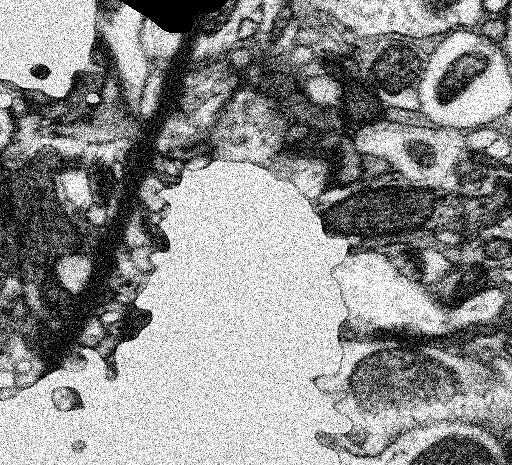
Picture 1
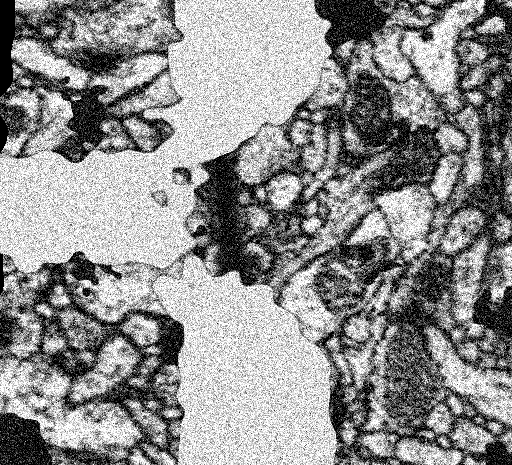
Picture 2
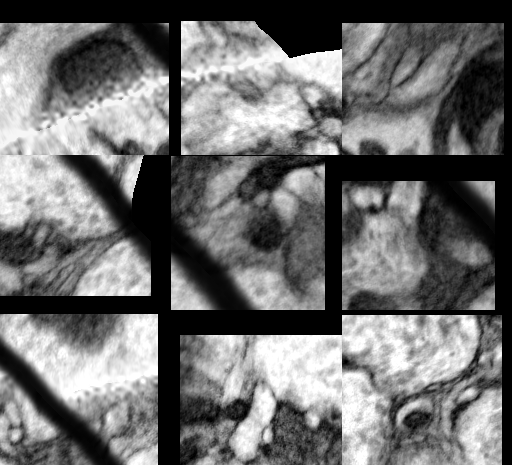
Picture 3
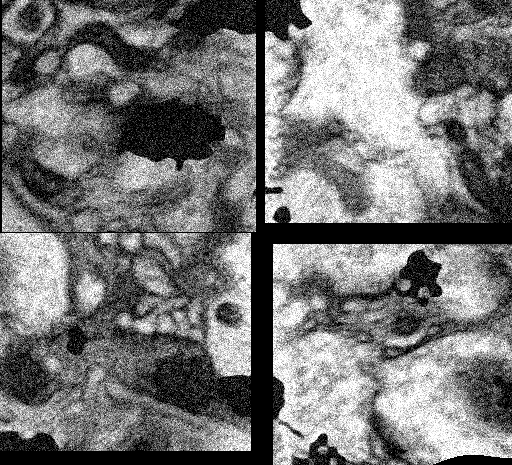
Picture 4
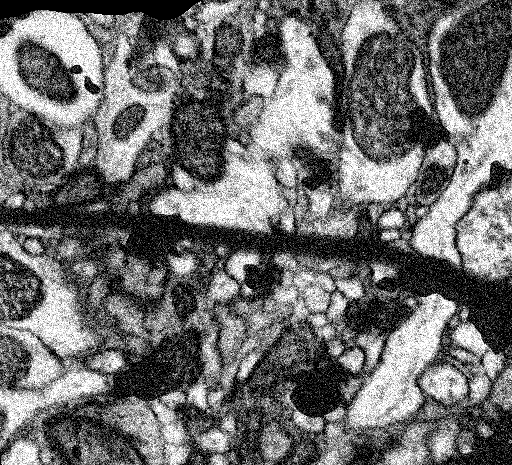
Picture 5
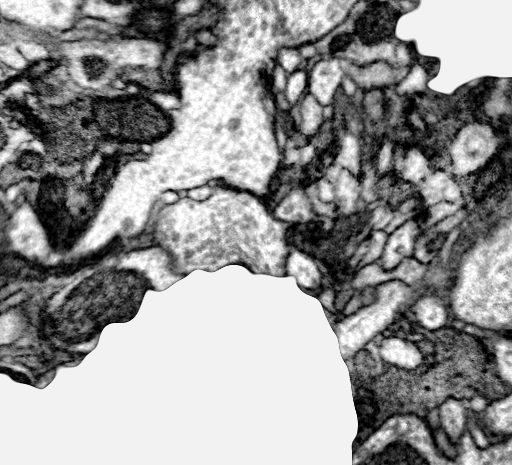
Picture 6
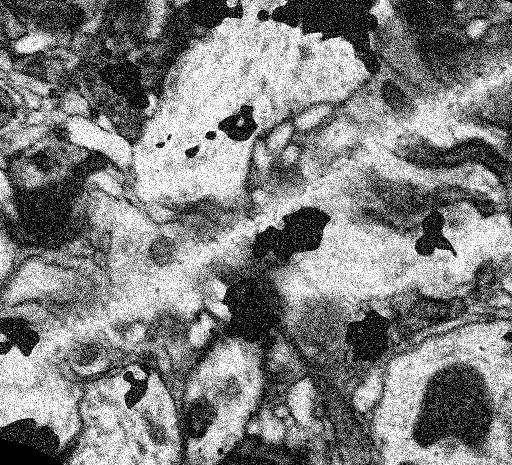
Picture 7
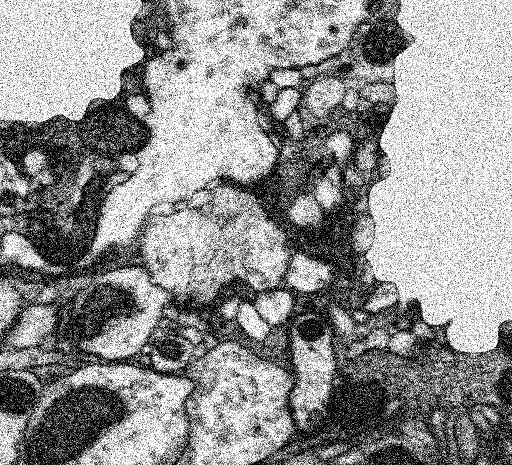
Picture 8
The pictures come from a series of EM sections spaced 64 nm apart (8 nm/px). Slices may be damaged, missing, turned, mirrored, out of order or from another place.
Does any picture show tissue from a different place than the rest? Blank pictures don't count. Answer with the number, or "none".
2

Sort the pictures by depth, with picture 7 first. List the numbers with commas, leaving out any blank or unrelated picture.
7, 3, 4, 8, 6, 1, 5

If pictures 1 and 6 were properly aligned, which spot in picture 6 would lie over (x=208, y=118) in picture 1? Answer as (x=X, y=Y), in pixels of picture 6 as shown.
(x=282, y=3)

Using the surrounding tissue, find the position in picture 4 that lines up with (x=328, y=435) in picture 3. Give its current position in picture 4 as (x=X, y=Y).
(x=430, y=26)

